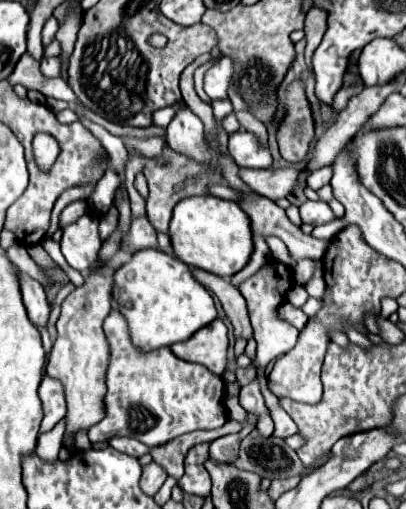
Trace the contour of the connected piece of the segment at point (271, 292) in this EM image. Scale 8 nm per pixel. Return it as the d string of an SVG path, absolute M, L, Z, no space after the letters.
M278 261L266 263L264 267L260 267L260 271L254 273L250 279L246 279L240 285L240 293L244 295L244 299L248 303L250 321L252 321L252 329L254 329L254 339L258 343L256 361L260 363L260 367L268 365L278 355L288 353L298 341L298 329L292 327L286 319L282 319L278 315L278 307L286 301L286 293L288 293L290 287L292 287L292 271L290 271L288 265L278 263Z

